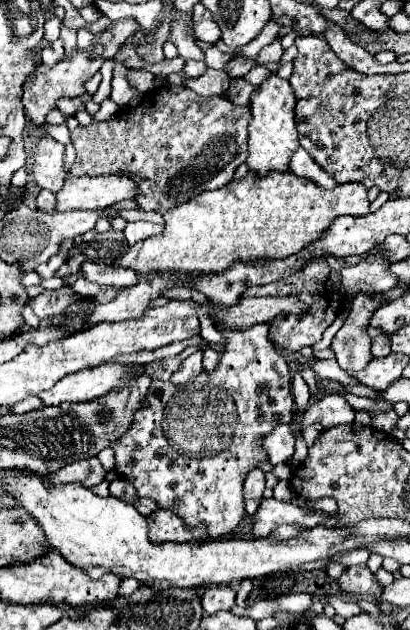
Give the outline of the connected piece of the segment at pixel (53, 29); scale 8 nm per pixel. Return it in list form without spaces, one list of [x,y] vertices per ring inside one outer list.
[[[49,19],[45,23],[45,41],[55,41],[59,39],[59,27],[61,27],[61,21],[59,19]]]

